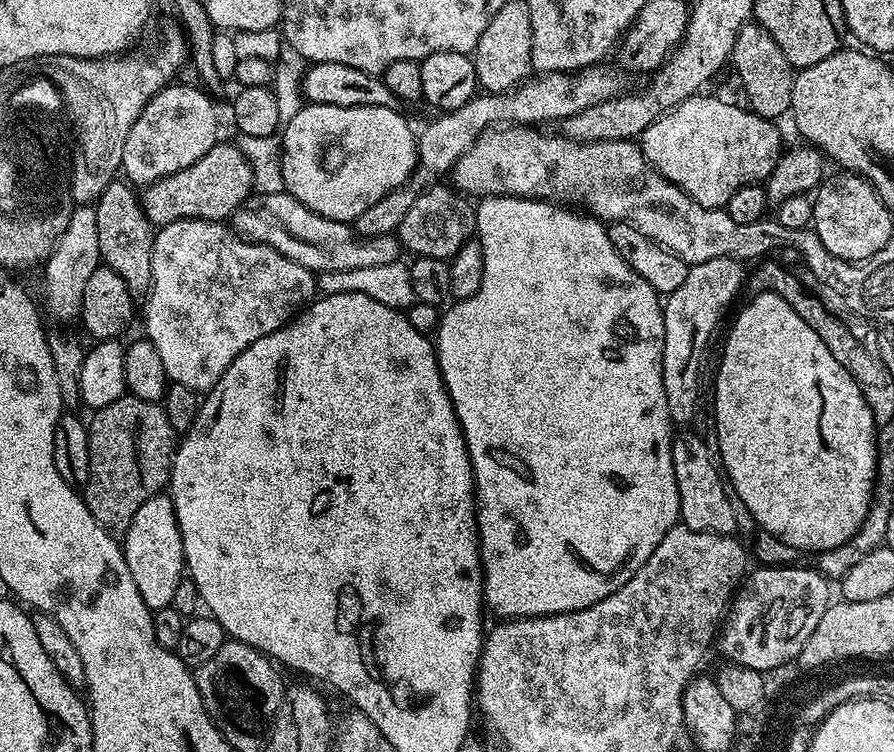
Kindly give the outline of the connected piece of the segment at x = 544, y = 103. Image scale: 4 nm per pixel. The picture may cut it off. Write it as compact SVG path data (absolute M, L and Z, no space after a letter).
M593 66L583 69L578 75L572 75L567 72L546 72L537 75L535 78L529 78L519 86L507 91L495 94L477 94L473 96L466 106L460 106L453 112L441 112L435 118L433 124L428 124L424 129L419 129L418 139L416 142L416 168L412 171L412 176L402 186L395 188L386 198L378 198L374 206L368 207L354 221L354 231L357 236L390 236L399 229L402 218L406 218L406 210L414 206L416 199L424 193L424 189L431 188L444 175L451 173L456 164L472 149L472 144L484 132L489 131L497 126L540 126L543 120L564 121L567 116L572 116L575 112L586 110L595 104L601 104L604 100L609 100L615 96L621 95L625 91L624 80L616 72L607 72L604 66Z

